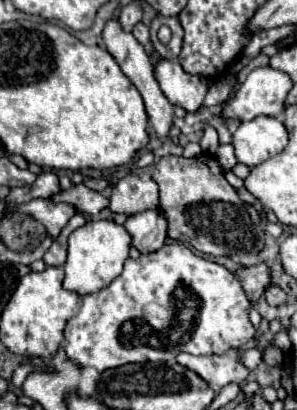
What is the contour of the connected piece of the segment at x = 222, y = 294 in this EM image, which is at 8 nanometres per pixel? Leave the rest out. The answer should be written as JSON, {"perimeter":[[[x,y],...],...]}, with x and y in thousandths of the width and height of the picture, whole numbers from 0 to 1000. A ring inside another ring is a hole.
{"perimeter":[[[579,593],[465,632],[424,632],[418,661],[370,695],[283,720],[263,763],[222,788],[215,851],[263,890],[323,895],[330,905],[424,885],[579,880],[613,856],[646,866],[747,866],[768,851],[822,846],[862,817],[835,773],[842,749],[842,729],[781,661],[653,622],[613,593]]]}

